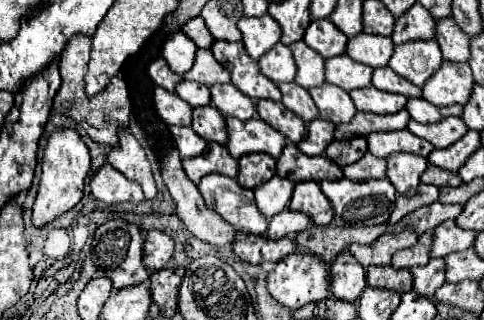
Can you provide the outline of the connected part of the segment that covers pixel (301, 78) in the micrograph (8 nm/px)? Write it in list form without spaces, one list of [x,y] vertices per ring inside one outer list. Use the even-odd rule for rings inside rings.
[[[304,40],[294,42],[290,46],[298,72],[294,82],[300,84],[302,88],[312,88],[318,84],[324,84],[324,58],[320,54],[316,54]]]

